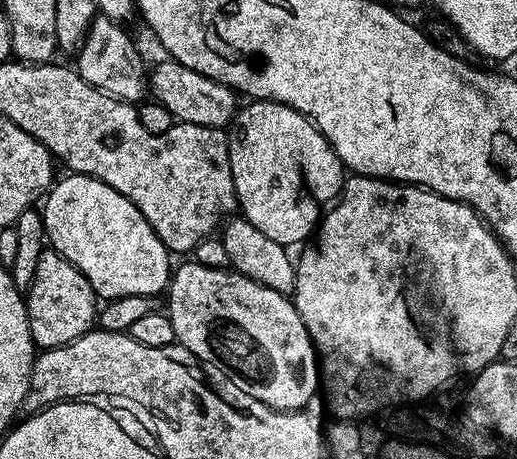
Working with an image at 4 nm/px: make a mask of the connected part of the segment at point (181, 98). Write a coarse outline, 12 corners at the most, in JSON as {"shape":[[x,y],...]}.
{"shape":[[165,57],[152,98],[176,122],[222,129],[238,92]]}

